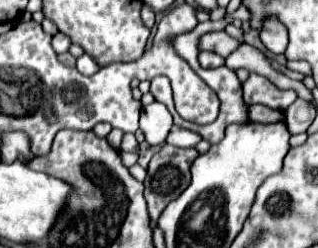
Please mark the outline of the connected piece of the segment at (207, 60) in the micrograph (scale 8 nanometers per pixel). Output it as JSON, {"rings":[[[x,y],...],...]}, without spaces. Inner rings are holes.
{"rings":[[[200,52],[200,64],[204,66],[204,68],[218,68],[218,66],[222,66],[224,64],[224,58],[222,56],[218,56],[216,52]]]}

